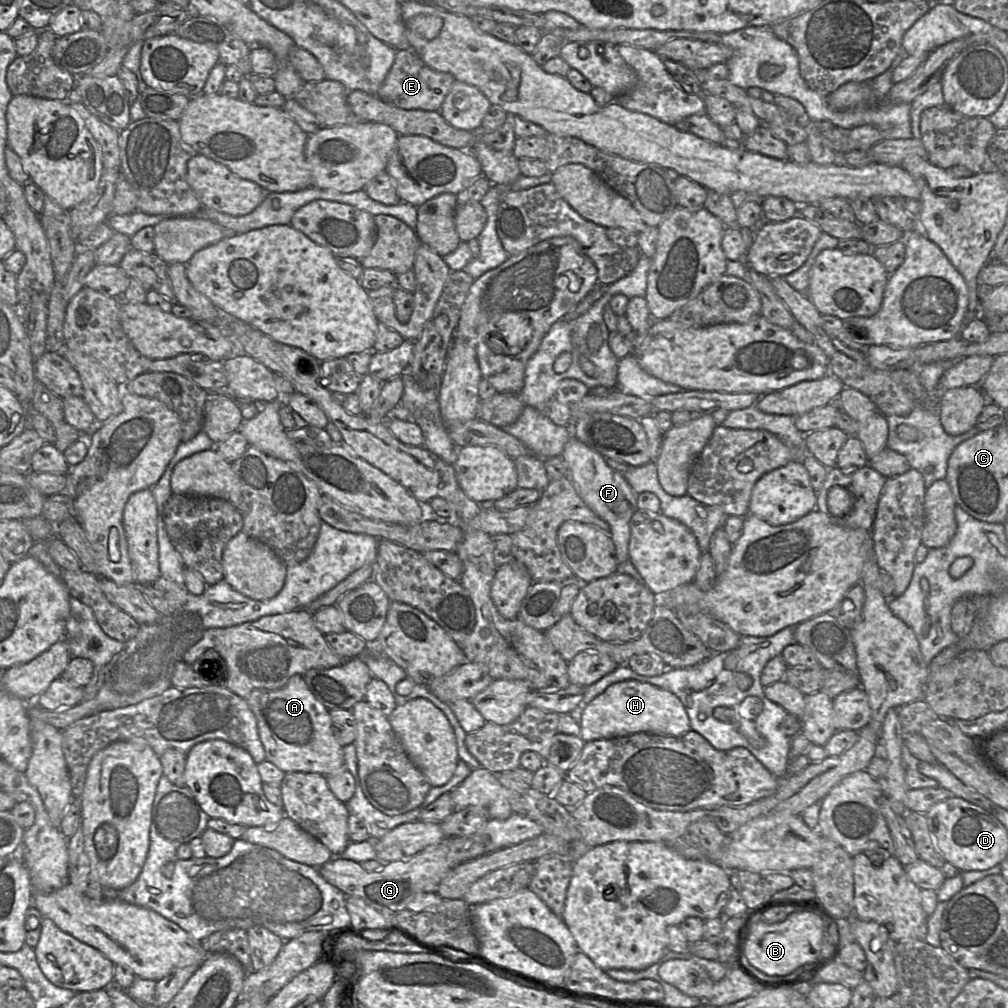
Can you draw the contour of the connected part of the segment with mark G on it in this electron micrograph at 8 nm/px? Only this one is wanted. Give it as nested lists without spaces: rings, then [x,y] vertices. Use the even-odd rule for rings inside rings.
[[[513,814],[506,820],[489,819],[482,829],[471,835],[446,837],[440,843],[429,846],[408,859],[384,863],[378,871],[366,871],[360,863],[341,857],[333,857],[317,869],[325,880],[346,896],[357,896],[385,917],[394,917],[407,909],[408,903],[416,894],[436,893],[442,879],[456,866],[543,833],[544,828],[534,820]]]

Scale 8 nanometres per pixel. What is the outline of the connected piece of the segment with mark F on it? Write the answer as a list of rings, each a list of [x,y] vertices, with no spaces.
[[[574,436],[567,441],[561,457],[567,466],[568,477],[577,494],[595,514],[609,525],[610,537],[616,548],[616,559],[620,565],[629,558],[630,520],[637,510],[637,494],[626,481],[623,473],[611,468],[601,454]]]

